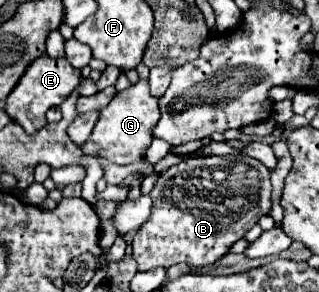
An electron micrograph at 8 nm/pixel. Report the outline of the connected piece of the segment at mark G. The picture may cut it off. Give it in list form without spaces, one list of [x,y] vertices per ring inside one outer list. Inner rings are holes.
[[[140,79],[136,85],[114,95],[114,99],[100,111],[100,119],[98,119],[88,143],[84,143],[84,153],[100,155],[118,165],[134,163],[134,161],[142,159],[142,155],[150,147],[152,127],[158,123],[158,119],[160,119],[158,99],[154,99],[150,95],[148,81]]]

